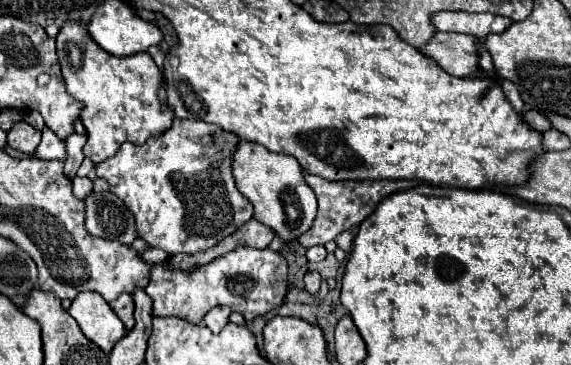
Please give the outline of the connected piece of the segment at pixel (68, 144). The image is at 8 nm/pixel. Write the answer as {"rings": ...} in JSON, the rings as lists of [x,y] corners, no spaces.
{"rings":[[[73,133],[73,135],[69,135],[63,143],[65,143],[65,149],[67,149],[67,159],[65,159],[65,175],[67,175],[69,179],[73,179],[73,177],[75,177],[75,171],[79,169],[81,161],[85,159],[85,155],[83,155],[85,137],[83,137],[83,135]]]}

